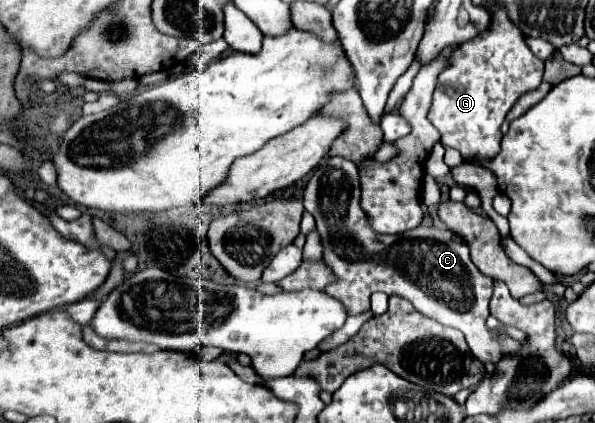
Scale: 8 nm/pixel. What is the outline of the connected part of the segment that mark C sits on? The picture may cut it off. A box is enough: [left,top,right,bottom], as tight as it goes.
[303,157,521,363]

